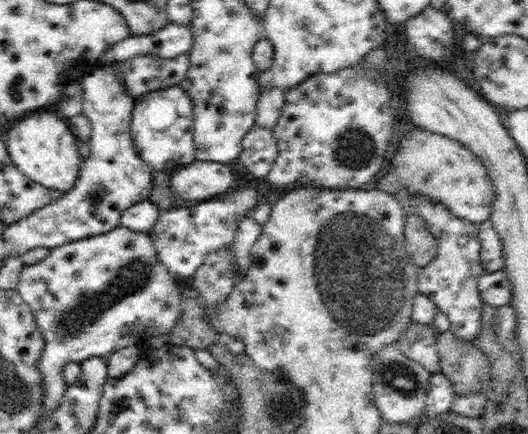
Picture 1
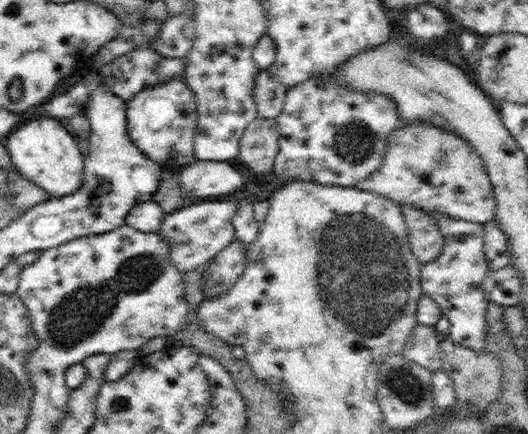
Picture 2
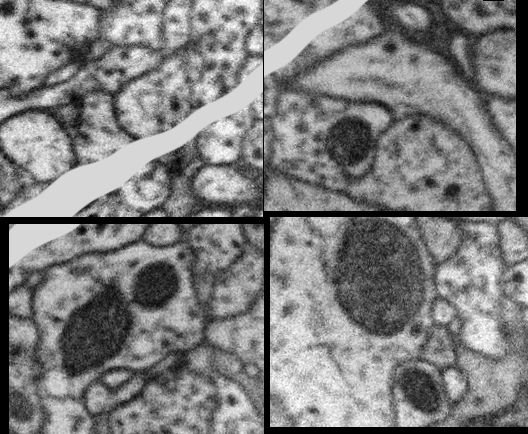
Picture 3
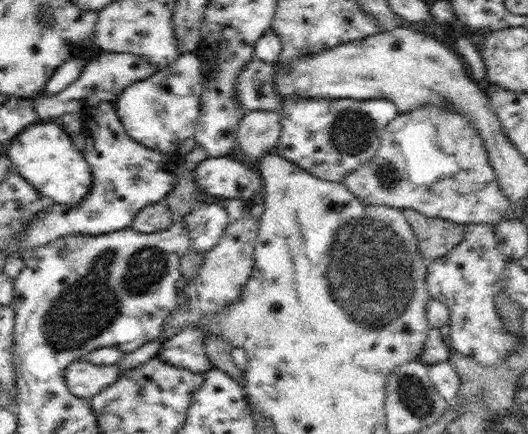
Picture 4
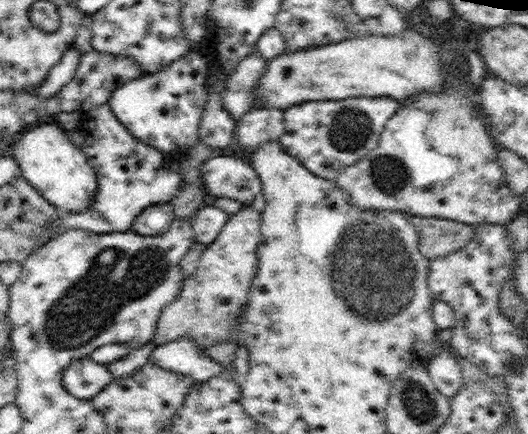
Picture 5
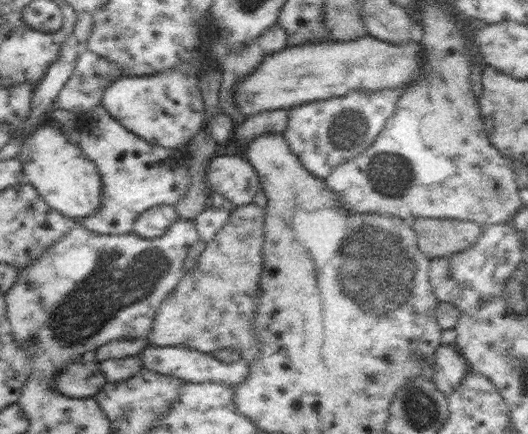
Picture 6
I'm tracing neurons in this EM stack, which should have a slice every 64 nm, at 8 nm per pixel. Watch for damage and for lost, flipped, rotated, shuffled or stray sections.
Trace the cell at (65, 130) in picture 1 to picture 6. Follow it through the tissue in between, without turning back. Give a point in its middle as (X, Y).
(70, 183)

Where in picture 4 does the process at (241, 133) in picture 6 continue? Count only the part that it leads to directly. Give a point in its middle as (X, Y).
(259, 135)

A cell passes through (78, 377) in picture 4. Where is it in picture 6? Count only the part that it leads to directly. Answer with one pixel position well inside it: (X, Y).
(82, 380)

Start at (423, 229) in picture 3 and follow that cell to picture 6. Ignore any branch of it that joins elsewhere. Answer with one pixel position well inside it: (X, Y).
(438, 239)

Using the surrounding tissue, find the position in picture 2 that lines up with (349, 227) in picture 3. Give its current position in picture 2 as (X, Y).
(334, 221)

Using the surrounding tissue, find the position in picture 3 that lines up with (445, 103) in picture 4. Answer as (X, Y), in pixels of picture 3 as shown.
(438, 104)

